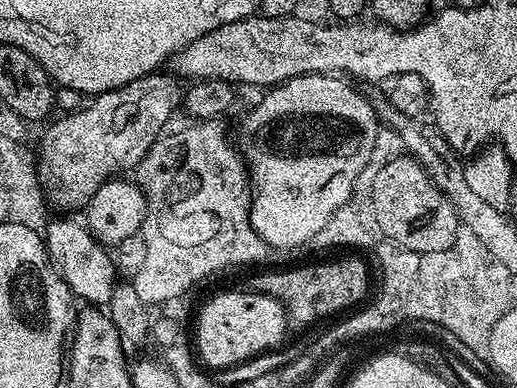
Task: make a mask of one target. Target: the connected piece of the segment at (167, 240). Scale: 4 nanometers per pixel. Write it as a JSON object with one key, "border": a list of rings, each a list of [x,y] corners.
{"border":[[[198,121],[193,124],[195,127],[186,127],[183,131],[174,131],[163,134],[148,149],[148,153],[138,162],[136,168],[136,182],[143,191],[146,192],[146,221],[144,224],[144,236],[146,235],[146,256],[142,259],[142,264],[138,267],[138,276],[132,279],[136,293],[140,296],[140,301],[148,305],[161,305],[173,298],[181,299],[186,295],[185,291],[189,287],[194,287],[205,275],[214,275],[217,271],[222,271],[225,267],[242,267],[245,263],[258,263],[268,254],[265,241],[256,233],[256,229],[250,224],[250,201],[252,198],[252,188],[250,176],[244,166],[241,154],[226,140],[226,135],[222,132],[222,123],[218,121]]]}

